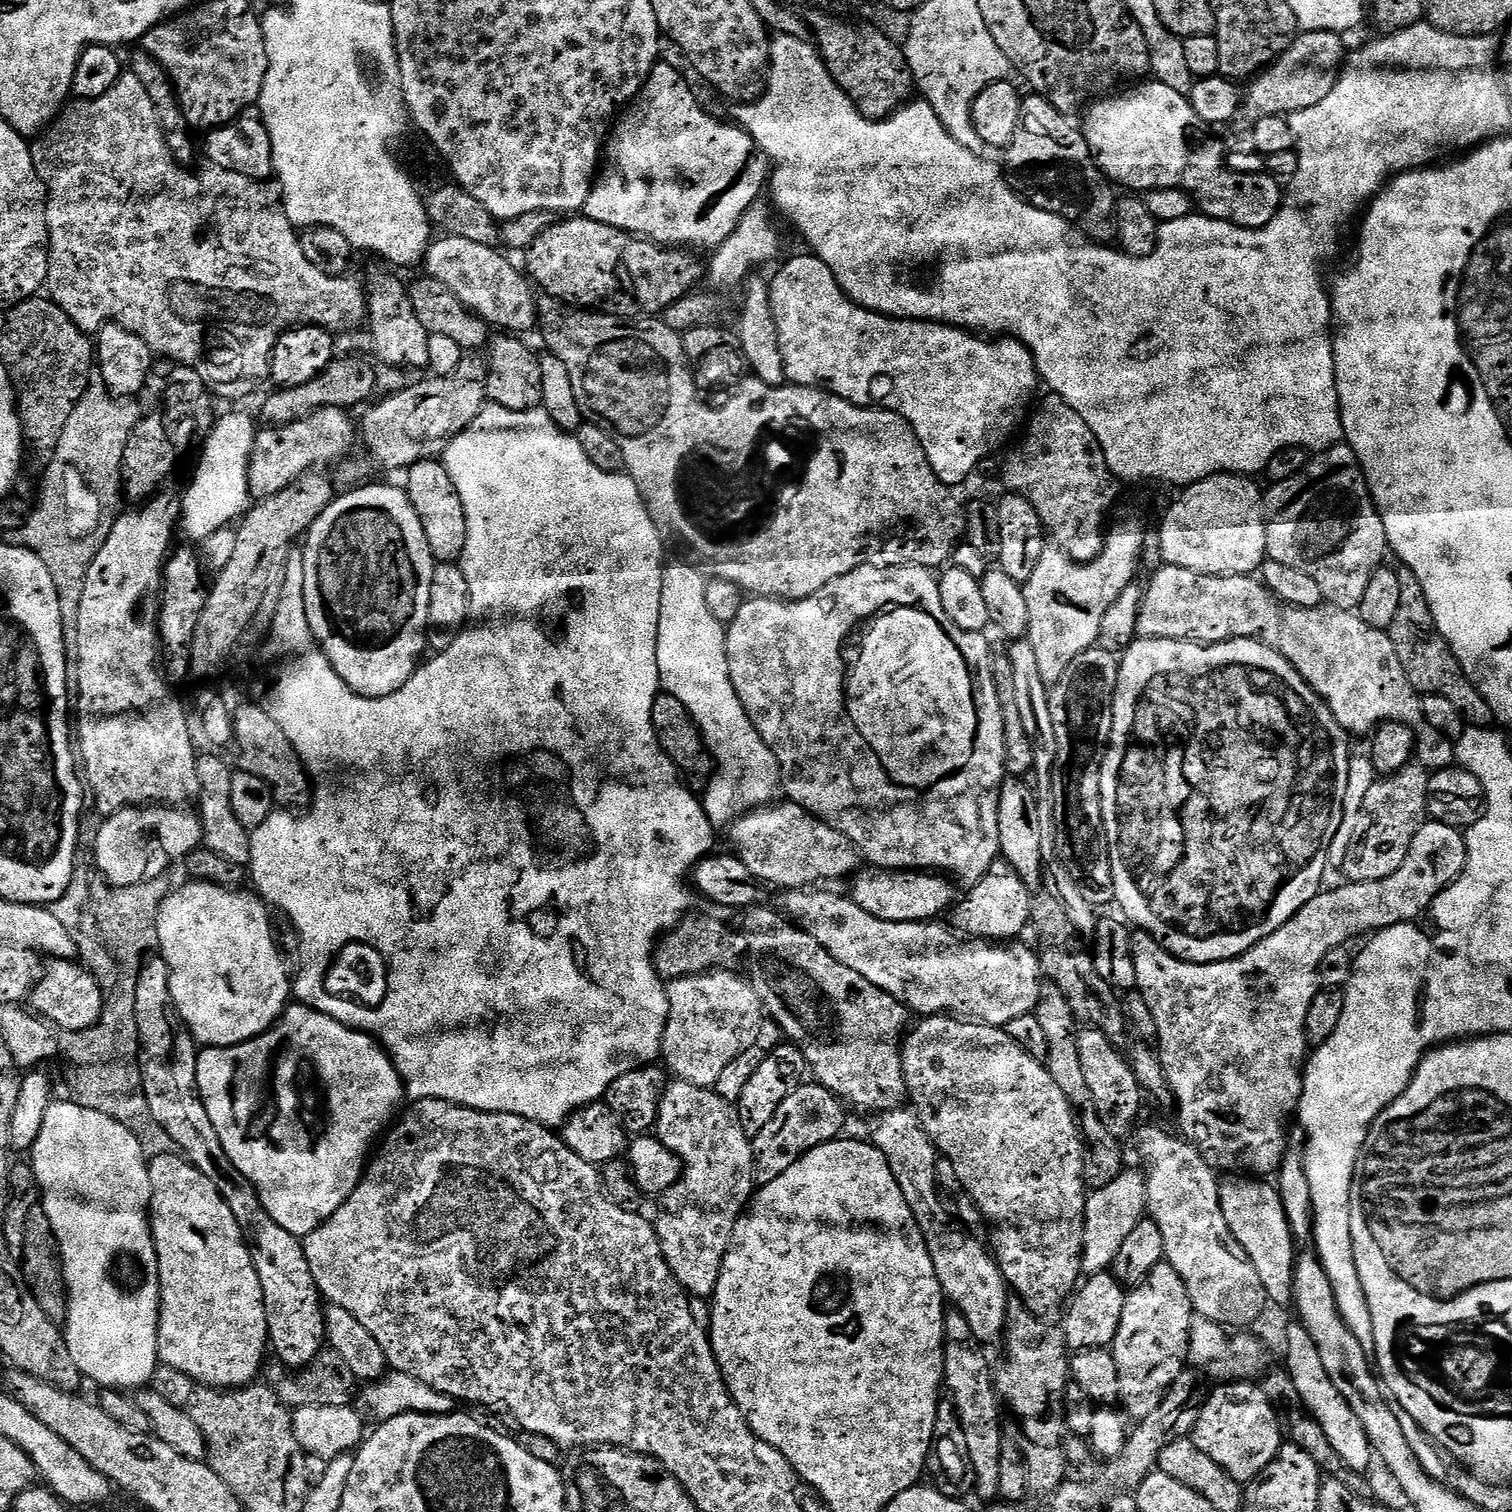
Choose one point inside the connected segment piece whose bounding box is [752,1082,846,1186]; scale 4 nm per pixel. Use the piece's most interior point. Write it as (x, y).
(812, 1116)

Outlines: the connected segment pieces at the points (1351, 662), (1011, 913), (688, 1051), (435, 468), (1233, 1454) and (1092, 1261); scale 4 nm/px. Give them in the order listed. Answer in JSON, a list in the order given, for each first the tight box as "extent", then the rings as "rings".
[{"extent":[1137,564,1456,770],"rings":[[[1164,564],[1152,576],[1152,581],[1146,584],[1143,589],[1143,600],[1140,606],[1140,614],[1137,620],[1137,637],[1146,640],[1190,640],[1197,644],[1221,644],[1227,640],[1263,640],[1274,650],[1278,650],[1304,675],[1304,681],[1309,684],[1316,692],[1316,695],[1328,703],[1328,709],[1334,714],[1334,718],[1343,726],[1345,733],[1353,737],[1364,736],[1376,731],[1381,724],[1405,724],[1410,726],[1416,733],[1418,739],[1416,742],[1415,759],[1421,768],[1425,770],[1439,770],[1441,768],[1453,767],[1456,758],[1456,749],[1453,741],[1445,738],[1441,732],[1434,730],[1434,726],[1424,723],[1424,701],[1421,693],[1417,692],[1414,686],[1410,686],[1410,678],[1406,678],[1406,670],[1402,670],[1402,662],[1398,662],[1398,650],[1394,650],[1394,642],[1388,637],[1387,631],[1374,626],[1366,626],[1362,618],[1352,610],[1347,608],[1333,608],[1331,606],[1321,606],[1319,608],[1295,608],[1289,604],[1281,604],[1273,596],[1269,588],[1264,587],[1263,583],[1255,575],[1251,576],[1211,576],[1202,574],[1194,570],[1186,570],[1182,566],[1173,564]]]},{"extent":[950,858,1033,942],"rings":[[[1003,858],[996,859],[992,863],[992,871],[983,880],[971,885],[967,892],[968,897],[965,900],[963,897],[950,912],[953,920],[951,923],[965,937],[989,942],[1012,942],[1023,937],[1020,935],[1023,934],[1024,927],[1032,924],[1033,889],[1026,886],[1026,882],[1016,873],[1014,866],[1005,862]]]},{"extent":[660,970,766,1089],"rings":[[[709,970],[697,976],[684,976],[681,980],[671,981],[667,985],[670,1014],[666,1030],[662,1034],[660,1055],[667,1071],[675,1079],[685,1080],[694,1086],[715,1089],[722,1070],[746,1051],[754,1040],[756,1031],[766,1016],[764,1003],[758,998],[751,982],[743,975],[736,975],[740,974],[732,970]]]},{"extent":[406,459,466,564],"rings":[[[439,459],[423,460],[407,469],[406,491],[422,530],[426,530],[426,542],[430,542],[430,554],[441,564],[455,564],[466,550],[466,510],[462,498],[458,498],[458,486],[450,478],[447,463]]]},{"extent":[1190,1382,1282,1485],"rings":[[[1224,1382],[1207,1393],[1190,1439],[1239,1484],[1247,1485],[1276,1461],[1282,1447],[1276,1408],[1256,1382]]]},{"extent":[1083,1170,1148,1274],"rings":[[[1125,1170],[1114,1182],[1110,1182],[1110,1186],[1095,1189],[1088,1196],[1084,1211],[1083,1271],[1088,1274],[1109,1271],[1118,1258],[1122,1242],[1126,1242],[1126,1237],[1134,1231],[1134,1226],[1138,1226],[1138,1222],[1145,1219],[1147,1211],[1148,1191],[1143,1171]]]}]

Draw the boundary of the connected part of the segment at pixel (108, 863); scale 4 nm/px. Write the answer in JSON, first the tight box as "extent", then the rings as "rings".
{"extent":[95,806,204,888],"rings":[[[133,806],[121,812],[113,812],[103,821],[104,825],[96,832],[95,867],[99,868],[104,879],[115,888],[134,886],[147,880],[159,880],[171,864],[183,861],[204,842],[204,822],[195,811],[187,812],[184,806]]]}

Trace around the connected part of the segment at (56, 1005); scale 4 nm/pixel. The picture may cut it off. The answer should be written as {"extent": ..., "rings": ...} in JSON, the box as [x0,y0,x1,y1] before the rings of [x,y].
{"extent":[31,960,106,1034],"rings":[[[52,960],[50,966],[52,969],[39,977],[36,987],[32,990],[31,1011],[64,1034],[81,1032],[98,1023],[100,1015],[106,1011],[106,997],[91,972],[76,960]]]}

